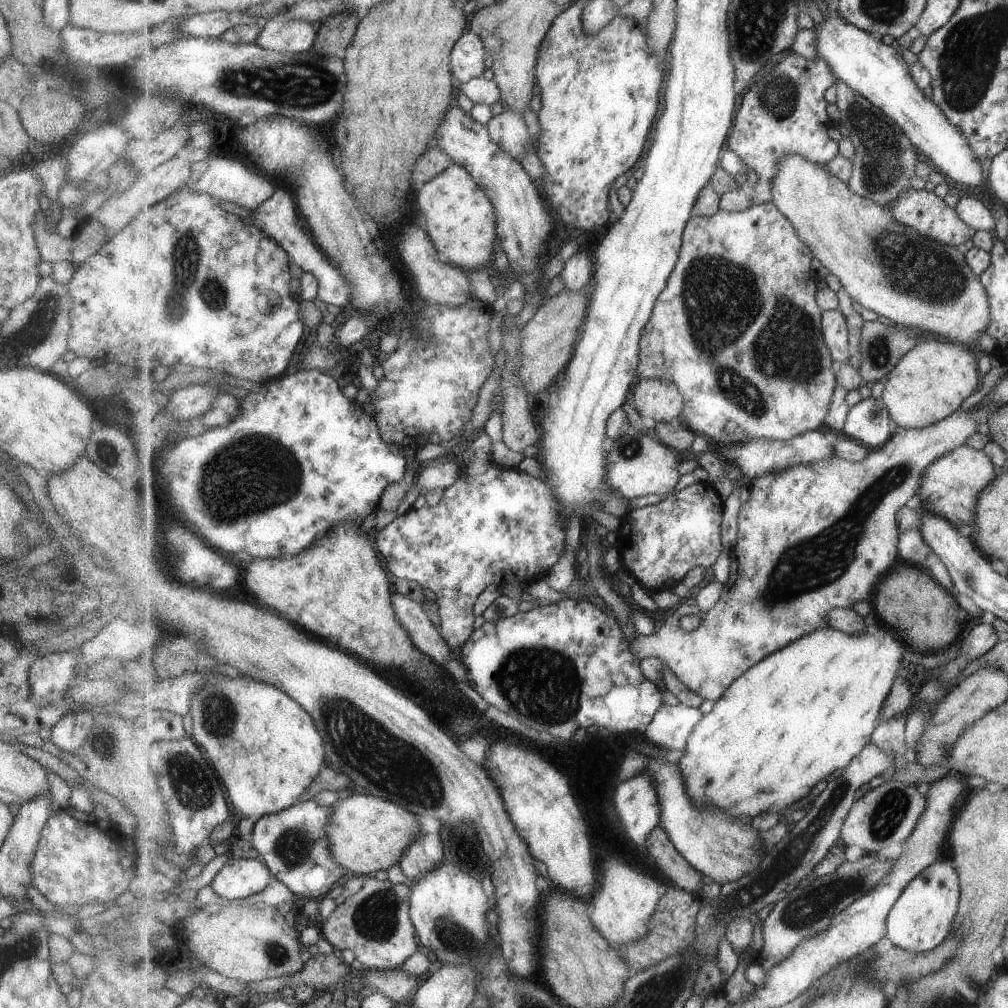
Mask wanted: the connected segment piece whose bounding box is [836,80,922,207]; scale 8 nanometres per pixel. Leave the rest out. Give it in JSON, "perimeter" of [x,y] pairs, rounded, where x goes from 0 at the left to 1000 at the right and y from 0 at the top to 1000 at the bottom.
{"perimeter":[[[832,80],[829,105],[833,110],[834,123],[842,129],[842,137],[849,145],[847,168],[841,184],[845,189],[871,200],[876,205],[888,200],[891,194],[904,187],[904,177],[910,175],[909,165],[915,155],[902,136],[861,97],[846,89],[839,81]]]}

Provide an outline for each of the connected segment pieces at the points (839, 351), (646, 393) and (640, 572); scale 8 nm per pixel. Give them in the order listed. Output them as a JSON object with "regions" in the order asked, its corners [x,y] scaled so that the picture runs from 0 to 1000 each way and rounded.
{"regions":[[[[833,306],[817,309],[815,328],[829,361],[840,360],[847,346],[843,343],[841,319]]],[[[635,376],[626,387],[625,400],[635,413],[647,415],[650,420],[671,419],[681,403],[678,388],[666,378],[658,376]]],[[[705,478],[689,479],[666,489],[652,500],[642,501],[616,513],[613,526],[616,535],[612,545],[617,550],[618,562],[628,569],[636,583],[643,589],[659,585],[668,586],[688,563],[707,563],[717,550],[717,498]]]]}

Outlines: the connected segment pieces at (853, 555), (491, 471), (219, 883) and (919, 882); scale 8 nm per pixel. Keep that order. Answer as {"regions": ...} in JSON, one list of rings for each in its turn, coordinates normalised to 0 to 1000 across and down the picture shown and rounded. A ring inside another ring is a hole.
{"regions":[[[[971,401],[959,407],[947,408],[943,413],[936,416],[930,421],[925,421],[915,426],[898,426],[890,430],[878,442],[873,445],[865,445],[862,452],[854,458],[841,457],[828,451],[819,457],[811,457],[806,461],[789,461],[778,466],[776,469],[767,469],[750,474],[744,481],[744,493],[737,499],[733,509],[733,534],[732,540],[726,546],[726,573],[725,578],[721,580],[721,585],[717,588],[715,595],[702,605],[697,607],[691,599],[684,600],[678,598],[647,630],[633,630],[632,635],[626,638],[627,646],[631,649],[634,656],[642,653],[655,653],[659,659],[664,662],[686,685],[694,688],[698,694],[707,694],[709,697],[717,692],[720,685],[728,679],[732,673],[735,673],[744,663],[752,660],[758,653],[765,651],[767,648],[778,644],[781,640],[800,632],[810,625],[824,622],[823,608],[827,604],[845,604],[850,597],[857,595],[861,598],[866,597],[867,588],[870,581],[876,577],[876,573],[892,560],[893,537],[891,523],[891,508],[900,500],[906,500],[912,492],[913,483],[917,469],[931,454],[945,448],[952,442],[959,441],[963,434],[971,429],[971,421],[979,419],[981,414],[986,412],[991,405],[972,406]],[[678,611],[695,611],[696,615],[693,621],[687,626],[682,626],[676,621]]],[[[478,430],[468,439],[467,442],[453,452],[461,461],[457,463],[456,473],[453,478],[442,484],[438,495],[431,502],[427,503],[421,501],[417,505],[408,505],[400,512],[394,513],[390,518],[386,519],[380,526],[373,530],[373,540],[376,542],[376,548],[380,552],[383,563],[387,564],[387,567],[391,569],[393,573],[404,573],[406,575],[412,575],[419,583],[426,583],[434,591],[434,599],[437,603],[437,610],[438,611],[437,627],[443,639],[448,643],[449,647],[455,649],[457,644],[461,641],[461,638],[466,635],[467,630],[472,625],[469,623],[471,619],[471,609],[469,609],[469,601],[475,593],[475,589],[479,585],[483,585],[485,579],[492,579],[495,582],[501,579],[514,578],[517,582],[522,582],[525,578],[533,578],[537,575],[541,575],[541,571],[545,569],[545,565],[559,554],[561,550],[561,544],[563,544],[563,528],[561,528],[560,520],[562,516],[558,511],[556,505],[556,496],[550,489],[550,484],[541,476],[530,474],[527,470],[523,470],[519,466],[514,464],[500,464],[499,462],[492,460],[489,457],[489,440],[487,440],[487,435],[482,430]]],[[[228,850],[207,877],[219,891],[228,894],[250,891],[261,885],[273,872],[269,862],[257,852]]],[[[936,853],[921,859],[896,884],[880,912],[879,929],[888,938],[905,945],[930,941],[946,923],[946,915],[954,895],[954,877],[945,853]]]]}

